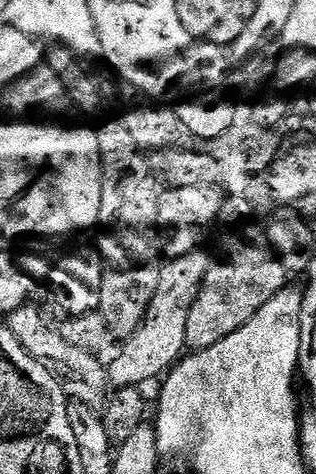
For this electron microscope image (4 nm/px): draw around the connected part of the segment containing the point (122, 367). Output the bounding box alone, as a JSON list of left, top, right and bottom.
[108,252,211,387]

